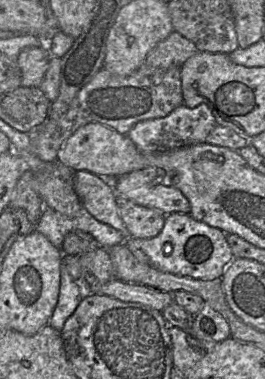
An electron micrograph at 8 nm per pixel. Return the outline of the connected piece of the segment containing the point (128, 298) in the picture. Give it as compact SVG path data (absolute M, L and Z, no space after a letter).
M111 279L99 288L91 288L91 291L123 302L141 303L158 311L162 311L174 301L172 293L142 284L124 282L119 279Z

